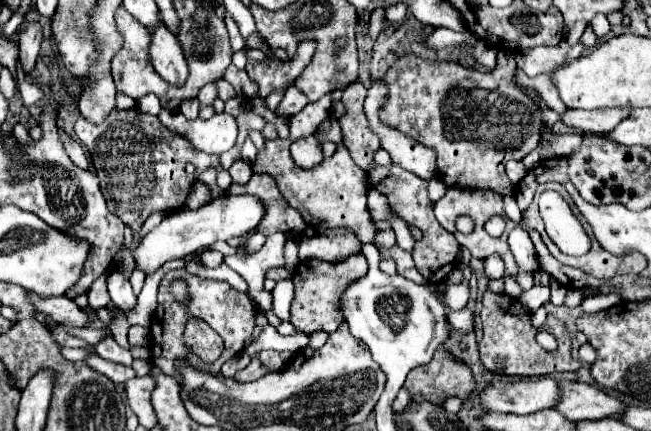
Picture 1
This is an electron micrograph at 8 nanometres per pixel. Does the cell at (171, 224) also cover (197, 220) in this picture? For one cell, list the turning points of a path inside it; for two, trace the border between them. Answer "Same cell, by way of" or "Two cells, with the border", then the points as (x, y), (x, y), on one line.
Same cell, by way of (184, 220)

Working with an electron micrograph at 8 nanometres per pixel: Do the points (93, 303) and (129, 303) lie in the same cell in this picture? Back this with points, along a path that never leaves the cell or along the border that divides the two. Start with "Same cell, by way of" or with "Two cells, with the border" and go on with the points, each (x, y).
Two cells, with the border (111, 307), (111, 299), (106, 287), (106, 277), (108, 277), (108, 273), (110, 273), (110, 271), (114, 271), (115, 268), (119, 268)

